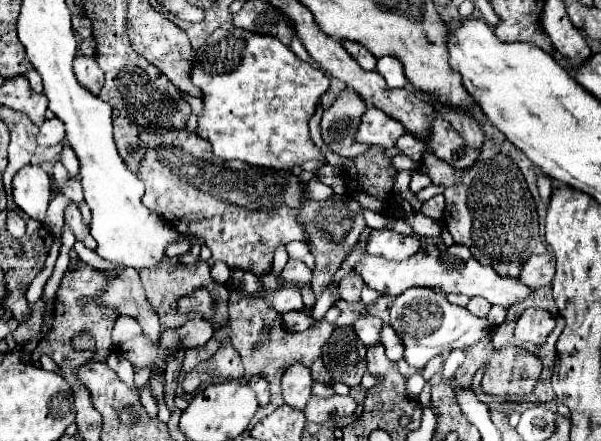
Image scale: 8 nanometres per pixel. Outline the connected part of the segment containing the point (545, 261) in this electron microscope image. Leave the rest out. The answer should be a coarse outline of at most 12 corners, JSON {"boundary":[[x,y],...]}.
{"boundary":[[531,256],[519,274],[527,288],[551,284],[555,256]]}

